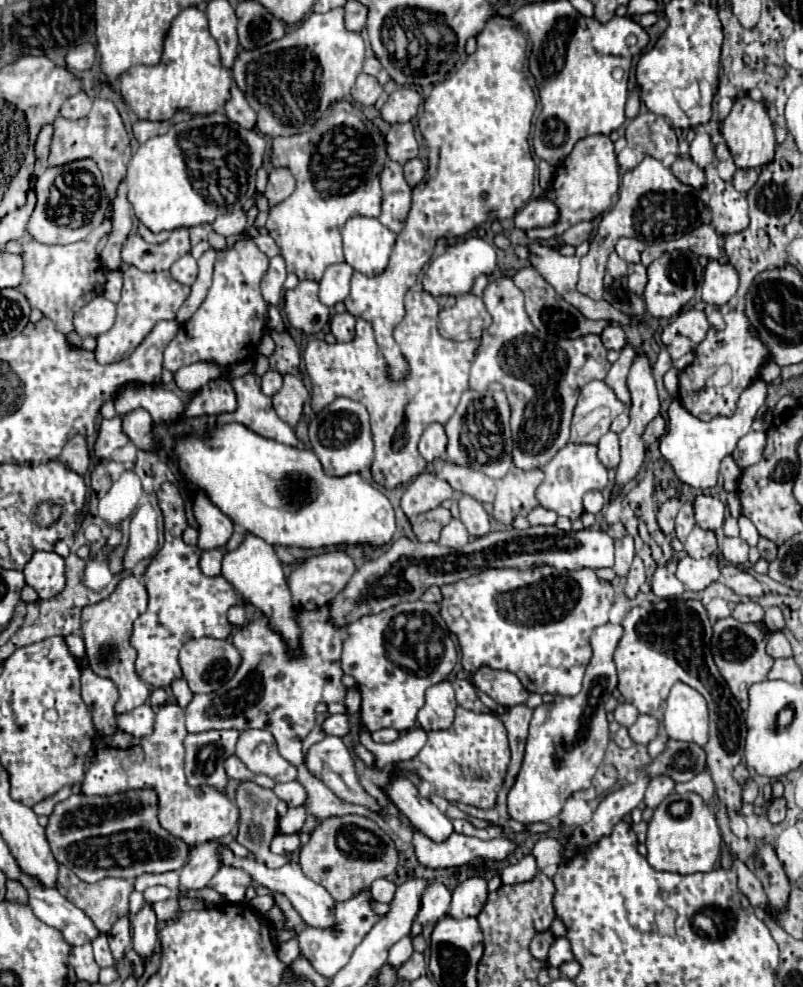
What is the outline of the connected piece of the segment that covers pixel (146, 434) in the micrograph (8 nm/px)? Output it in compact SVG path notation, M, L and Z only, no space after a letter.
M136 409L128 415L122 417L124 421L124 433L128 433L128 437L132 439L132 443L140 449L154 449L154 441L152 441L152 417L146 409Z

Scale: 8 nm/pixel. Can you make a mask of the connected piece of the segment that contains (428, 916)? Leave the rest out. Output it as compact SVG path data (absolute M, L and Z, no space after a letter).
M432 881L422 895L416 921L420 921L422 925L436 925L436 921L448 913L448 905L450 905L450 891L442 883Z

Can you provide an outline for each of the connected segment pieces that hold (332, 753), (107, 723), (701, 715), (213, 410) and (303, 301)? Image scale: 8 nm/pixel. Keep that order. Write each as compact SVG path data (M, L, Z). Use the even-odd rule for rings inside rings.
M328 735L328 737L324 737L322 741L314 743L314 745L308 749L308 753L306 753L306 767L310 769L310 773L312 773L314 777L322 779L322 781L332 789L332 793L334 793L338 799L342 799L342 801L346 801L346 803L356 803L356 805L368 807L370 811L382 815L382 805L380 805L374 797L370 797L370 795L364 791L364 787L360 785L358 775L356 775L356 767L354 767L354 761L352 761L352 753L346 749L346 745L342 743L340 737L330 737L330 735Z
M90 667L82 669L82 699L94 713L98 733L114 733L114 703L118 701L118 687L112 679L96 675Z
M676 683L664 703L664 729L668 733L670 739L674 741L688 741L688 743L696 743L700 747L706 745L708 741L708 709L706 709L706 701L704 697L692 689L686 683Z
M216 379L204 385L190 405L186 407L186 417L200 417L200 415L220 415L236 411L236 391L230 381Z
M300 281L298 287L286 291L284 309L292 327L302 329L304 333L318 333L330 319L330 311L318 299L316 281Z

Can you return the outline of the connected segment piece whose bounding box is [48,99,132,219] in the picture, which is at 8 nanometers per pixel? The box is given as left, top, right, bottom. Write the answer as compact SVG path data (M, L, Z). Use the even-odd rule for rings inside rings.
M96 99L92 111L84 119L70 121L70 119L58 117L54 121L54 137L52 137L48 165L58 167L58 165L66 165L66 163L72 163L78 159L94 159L98 169L104 175L104 189L106 189L106 197L108 197L106 219L112 219L112 201L116 197L120 181L126 175L126 163L130 161L130 157L132 157L130 137L126 133L126 127L122 123L118 109L108 99Z

